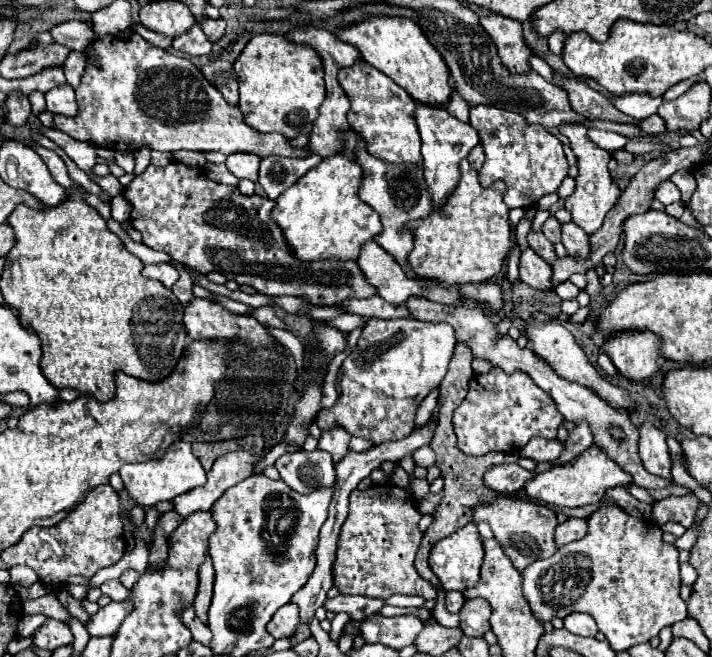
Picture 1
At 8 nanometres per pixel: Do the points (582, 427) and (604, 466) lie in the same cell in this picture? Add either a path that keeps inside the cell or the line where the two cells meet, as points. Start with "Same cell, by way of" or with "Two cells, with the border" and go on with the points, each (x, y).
Two cells, with the border (553, 467), (561, 467), (562, 465), (572, 463), (574, 459), (577, 459), (577, 456), (580, 456), (595, 443)

